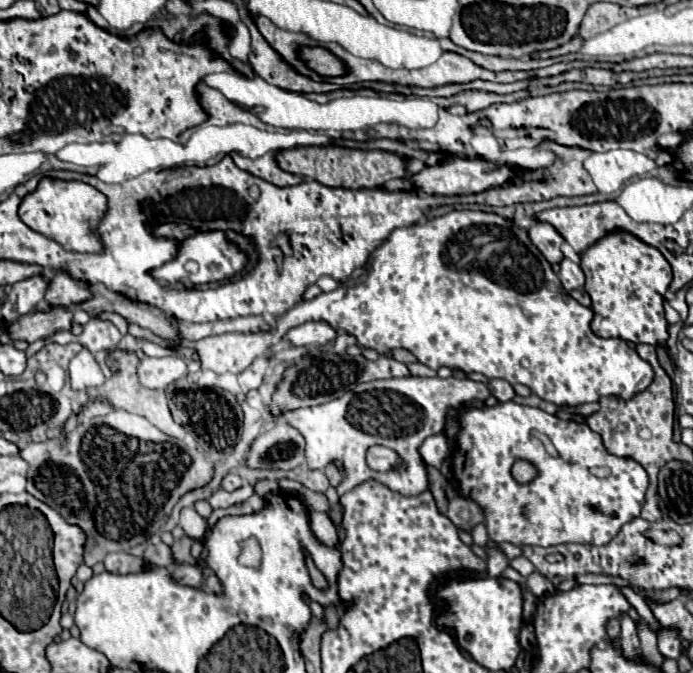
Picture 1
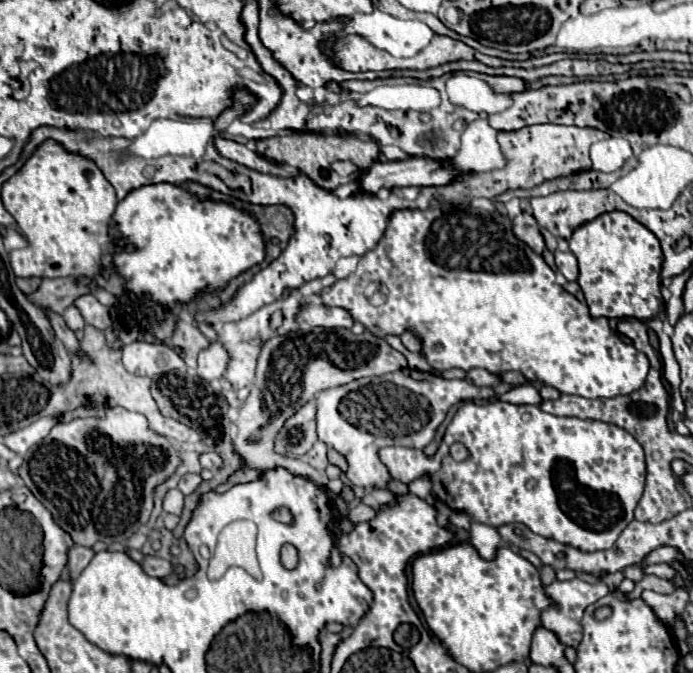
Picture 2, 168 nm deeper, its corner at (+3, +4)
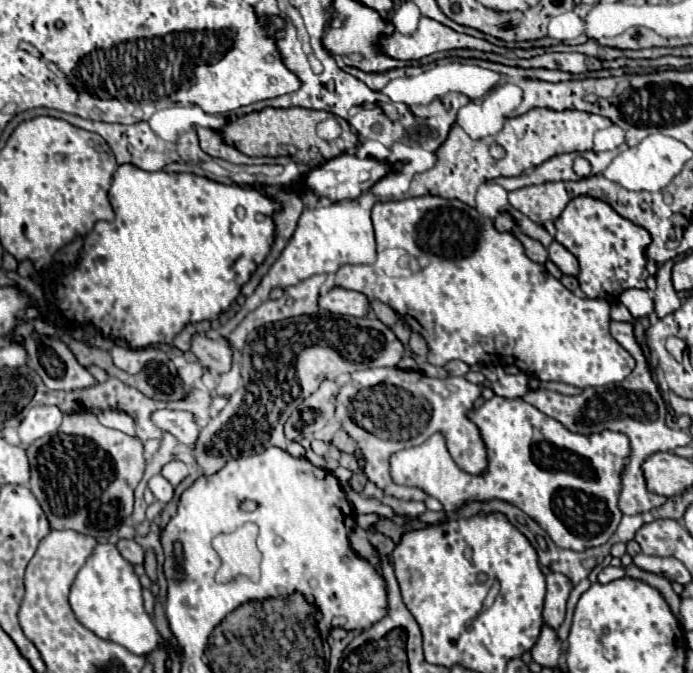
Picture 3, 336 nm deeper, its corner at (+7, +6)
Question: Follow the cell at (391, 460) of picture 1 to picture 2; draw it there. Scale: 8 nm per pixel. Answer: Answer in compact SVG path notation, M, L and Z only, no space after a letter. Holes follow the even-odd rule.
M502 400L488 404L464 404L458 408L434 458L426 458L422 450L398 446L382 448L378 450L378 456L390 470L392 478L404 484L420 478L424 472L430 472L436 496L452 510L468 512L476 522L494 528L504 524L524 524L534 534L584 552L606 550L614 546L620 532L634 520L634 510L638 506L638 498L642 498L646 482L642 446L622 428L596 420L558 418L546 414L540 406L510 404ZM454 442L462 442L468 448L470 456L464 462L456 462L450 456L450 446Z

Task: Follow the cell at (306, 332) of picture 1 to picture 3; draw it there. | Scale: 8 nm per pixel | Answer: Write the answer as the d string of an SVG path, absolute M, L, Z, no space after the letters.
M334 288L328 294L322 294L318 300L320 308L340 314L340 316L366 316L370 312L370 302L362 292L346 290L346 288Z

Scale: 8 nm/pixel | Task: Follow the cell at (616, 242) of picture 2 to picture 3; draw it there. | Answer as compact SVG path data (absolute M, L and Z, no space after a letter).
M576 196L566 204L564 212L554 220L556 236L564 248L568 248L580 260L578 282L588 298L614 300L628 288L646 288L646 246L650 234L634 222L618 216L606 202L592 196Z

